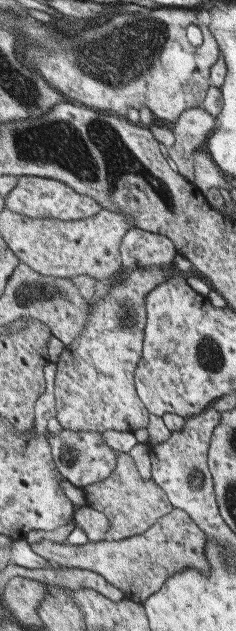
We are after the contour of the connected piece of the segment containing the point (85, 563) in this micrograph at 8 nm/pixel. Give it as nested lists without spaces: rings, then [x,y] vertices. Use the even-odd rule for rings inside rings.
[[[174,508],[171,513],[159,518],[145,533],[126,537],[121,541],[107,538],[97,542],[88,541],[79,546],[42,539],[30,544],[30,547],[37,555],[48,561],[55,561],[59,567],[83,568],[102,575],[106,581],[123,592],[124,598],[143,605],[173,574],[189,568],[206,574],[209,569],[204,552],[206,538],[205,532],[200,531],[186,511]]]

